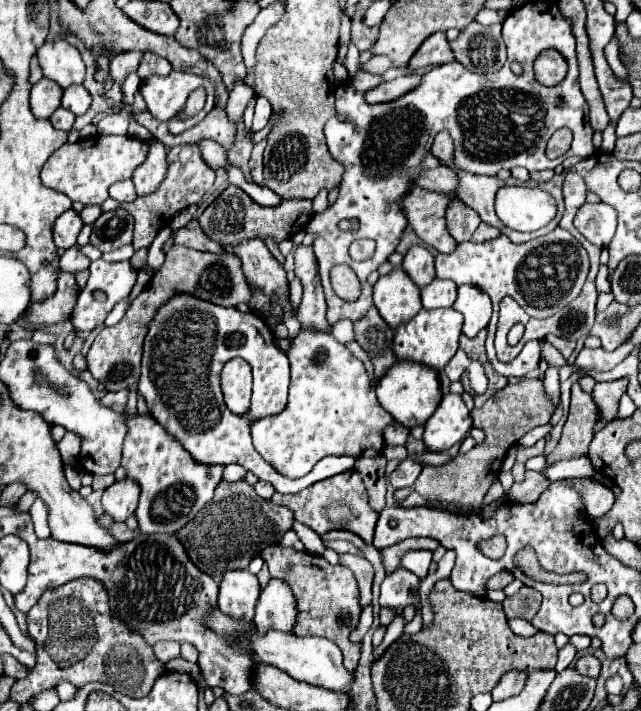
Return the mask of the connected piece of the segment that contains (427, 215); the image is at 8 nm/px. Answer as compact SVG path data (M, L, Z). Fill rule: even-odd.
M412 189L408 199L404 199L404 209L412 229L426 245L438 249L440 253L452 253L456 247L456 241L446 231L446 205L448 199L444 195L426 189Z

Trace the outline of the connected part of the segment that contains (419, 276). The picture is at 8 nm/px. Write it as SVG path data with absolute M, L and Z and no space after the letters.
M414 245L408 249L408 253L404 255L404 263L402 269L408 273L408 277L422 289L426 287L434 277L434 257L426 247Z

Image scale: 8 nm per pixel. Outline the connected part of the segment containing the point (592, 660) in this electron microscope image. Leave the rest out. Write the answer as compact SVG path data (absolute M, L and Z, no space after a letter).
M582 655L576 661L576 671L580 675L588 675L588 677L596 679L598 673L600 673L600 661L598 661L598 657L594 657L594 655Z

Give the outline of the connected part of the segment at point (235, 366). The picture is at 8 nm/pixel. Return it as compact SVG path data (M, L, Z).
M236 357L230 359L222 369L222 391L224 401L232 413L244 413L250 405L252 395L252 370L250 365Z

